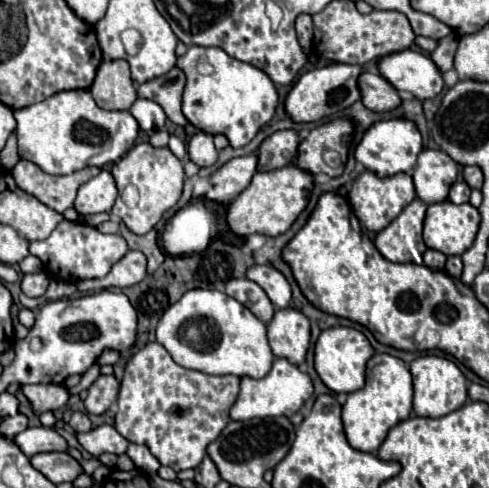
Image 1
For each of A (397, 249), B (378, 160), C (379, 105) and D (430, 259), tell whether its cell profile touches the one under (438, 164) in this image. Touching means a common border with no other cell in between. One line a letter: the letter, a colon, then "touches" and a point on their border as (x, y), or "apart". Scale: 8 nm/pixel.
A: touches (422, 200)
B: touches (416, 161)
C: apart
D: apart

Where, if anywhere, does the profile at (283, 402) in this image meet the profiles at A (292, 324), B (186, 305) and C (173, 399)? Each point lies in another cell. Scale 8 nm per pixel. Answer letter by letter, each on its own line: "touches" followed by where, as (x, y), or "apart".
A: touches (288, 361)
B: touches (260, 377)
C: touches (236, 398)

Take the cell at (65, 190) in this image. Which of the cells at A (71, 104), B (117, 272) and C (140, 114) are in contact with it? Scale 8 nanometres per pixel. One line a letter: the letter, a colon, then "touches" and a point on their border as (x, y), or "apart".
A: touches (57, 174)
B: apart
C: apart

